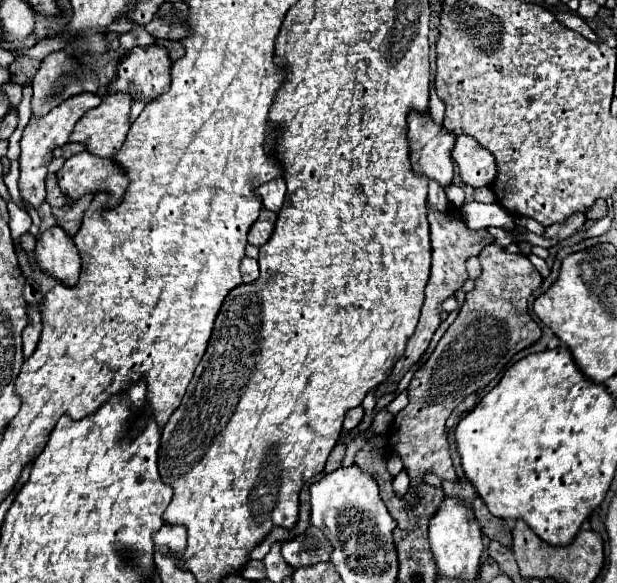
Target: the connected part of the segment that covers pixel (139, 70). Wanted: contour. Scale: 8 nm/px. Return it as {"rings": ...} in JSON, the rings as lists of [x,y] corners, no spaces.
{"rings":[[[151,46],[149,50],[131,50],[117,68],[115,80],[107,86],[109,94],[125,92],[133,100],[151,102],[159,94],[169,90],[169,56],[163,46]]]}

